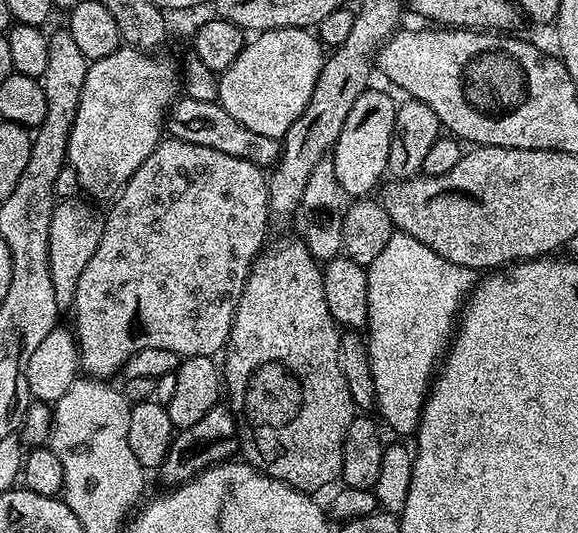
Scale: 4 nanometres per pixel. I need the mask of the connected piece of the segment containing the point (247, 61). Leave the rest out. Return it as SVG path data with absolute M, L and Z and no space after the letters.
M302 26L265 30L254 35L255 38L244 45L243 50L229 64L227 70L218 75L219 94L218 103L233 116L233 120L241 120L245 128L252 132L261 132L261 136L273 136L282 139L287 129L305 112L305 104L309 104L309 96L313 96L313 88L317 84L317 76L321 72L325 61L325 46L310 29Z

